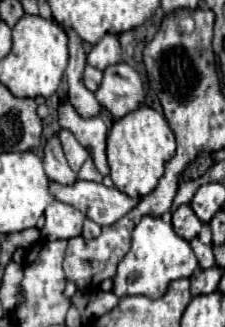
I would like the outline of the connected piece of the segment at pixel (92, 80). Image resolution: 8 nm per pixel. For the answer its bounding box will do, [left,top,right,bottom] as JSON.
[85,66,103,92]

